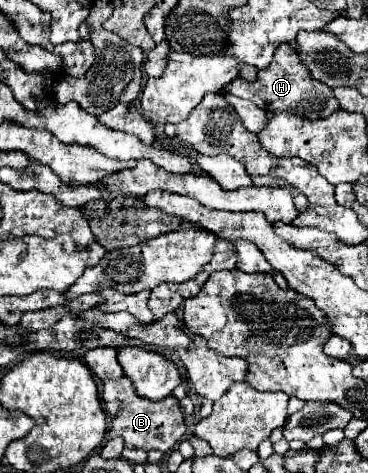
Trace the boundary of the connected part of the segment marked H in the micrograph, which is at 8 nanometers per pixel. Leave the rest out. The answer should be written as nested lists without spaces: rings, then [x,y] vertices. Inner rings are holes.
[[[287,43],[279,45],[279,51],[275,51],[275,55],[273,55],[271,67],[259,71],[255,81],[245,81],[243,77],[237,77],[223,91],[237,95],[241,99],[249,99],[267,113],[287,111],[287,113],[297,115],[297,117],[307,119],[307,121],[325,119],[325,117],[329,117],[329,115],[333,115],[335,111],[341,109],[339,101],[333,95],[333,89],[315,81],[311,77],[309,69],[301,63],[299,55],[295,55],[295,51],[291,51],[291,45],[287,45]]]

